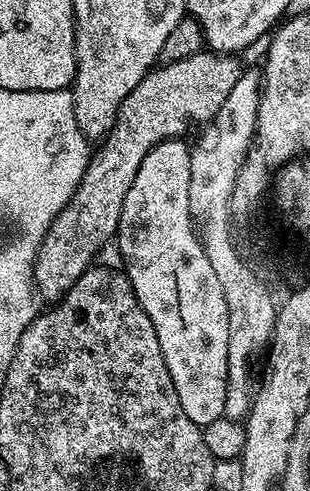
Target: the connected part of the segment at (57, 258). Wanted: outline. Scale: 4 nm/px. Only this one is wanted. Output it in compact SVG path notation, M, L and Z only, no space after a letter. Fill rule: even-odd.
M206 49L190 57L181 58L180 61L161 64L153 68L132 89L132 93L128 93L128 97L121 102L120 109L117 111L113 129L91 154L89 165L86 166L80 185L74 190L68 205L53 219L52 225L41 239L41 245L38 246L37 256L34 259L34 280L41 298L43 296L48 303L60 300L67 289L71 288L93 264L96 253L108 240L111 242L117 236L124 198L135 181L140 162L151 149L164 140L183 136L183 132L192 121L205 121L206 123L213 120L217 110L223 105L244 70L243 64L238 64L234 59L237 58L233 54L215 53Z

